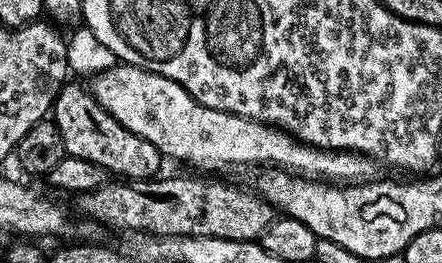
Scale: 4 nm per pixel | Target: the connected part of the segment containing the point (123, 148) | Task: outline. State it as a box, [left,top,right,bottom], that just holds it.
[51,84,163,180]

